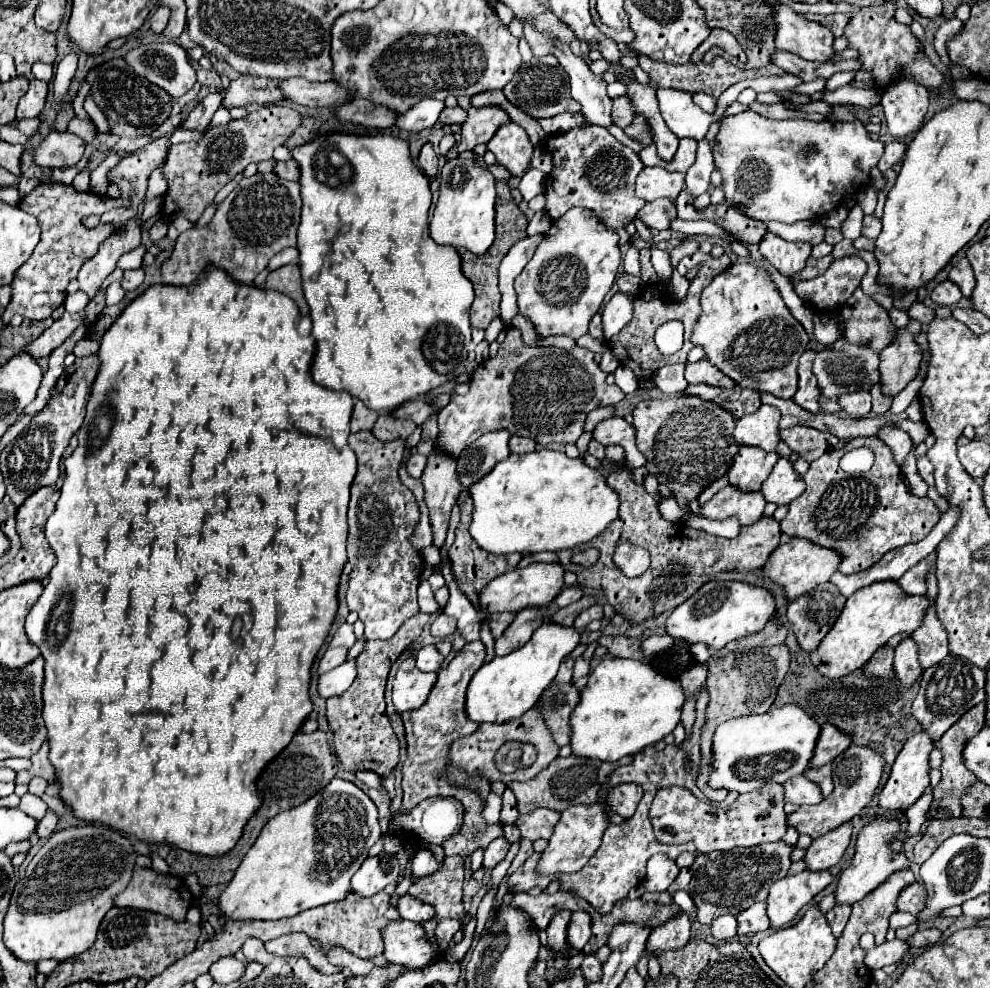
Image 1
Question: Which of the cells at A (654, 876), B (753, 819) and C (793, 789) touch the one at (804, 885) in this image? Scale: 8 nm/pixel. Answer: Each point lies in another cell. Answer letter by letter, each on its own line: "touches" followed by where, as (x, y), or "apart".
A: apart
B: apart
C: apart

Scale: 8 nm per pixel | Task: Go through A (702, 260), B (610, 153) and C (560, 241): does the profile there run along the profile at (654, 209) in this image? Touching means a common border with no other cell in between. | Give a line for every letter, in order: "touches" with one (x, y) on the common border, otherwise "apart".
A: apart
B: touches (640, 209)
C: apart

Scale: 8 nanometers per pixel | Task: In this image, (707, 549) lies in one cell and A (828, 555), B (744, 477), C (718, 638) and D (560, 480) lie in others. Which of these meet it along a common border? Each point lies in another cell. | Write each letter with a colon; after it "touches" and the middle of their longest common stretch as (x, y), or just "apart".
A: touches (770, 555)
B: apart
C: touches (693, 594)
D: touches (608, 525)

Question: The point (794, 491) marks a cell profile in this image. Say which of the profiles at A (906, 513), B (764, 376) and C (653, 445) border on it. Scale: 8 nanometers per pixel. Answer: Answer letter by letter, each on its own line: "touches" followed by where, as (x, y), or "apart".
A: touches (803, 492)
B: apart
C: apart

